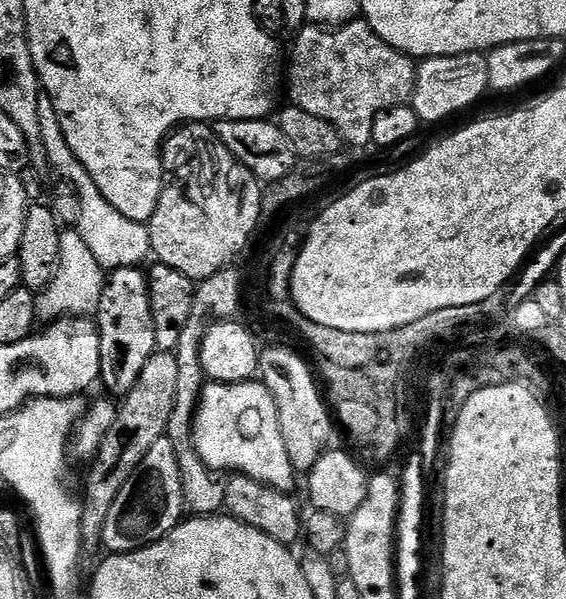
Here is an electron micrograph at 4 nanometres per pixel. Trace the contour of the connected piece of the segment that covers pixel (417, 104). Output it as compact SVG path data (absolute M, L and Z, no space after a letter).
M467 52L461 56L429 56L416 69L416 89L410 107L425 125L436 124L455 112L464 112L483 98L488 86L488 58L483 52Z

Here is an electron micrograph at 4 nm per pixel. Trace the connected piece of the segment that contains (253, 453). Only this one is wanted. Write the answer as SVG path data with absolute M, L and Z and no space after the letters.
M253 378L241 384L205 383L204 391L200 394L200 404L196 407L192 437L198 454L213 472L249 476L258 482L269 484L279 492L293 491L292 487L296 484L298 474L290 466L290 454L286 454L286 442L282 442L278 406L270 390L259 379Z

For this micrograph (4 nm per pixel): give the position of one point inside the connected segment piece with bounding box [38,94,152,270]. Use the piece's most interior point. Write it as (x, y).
(118, 242)

